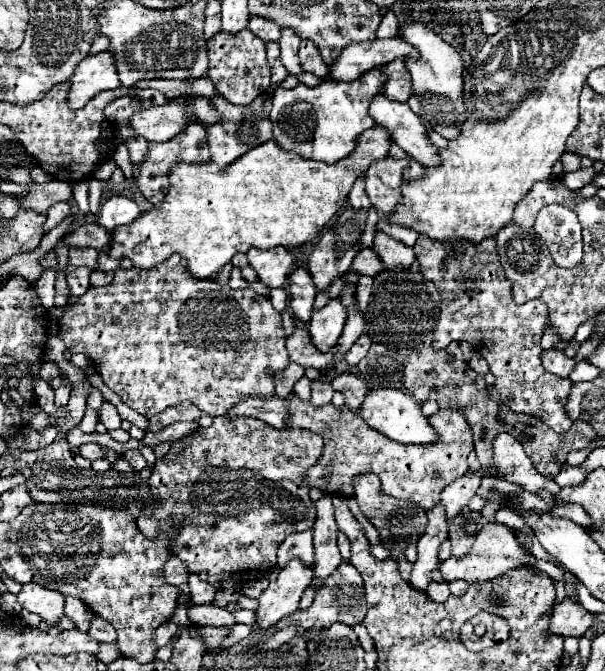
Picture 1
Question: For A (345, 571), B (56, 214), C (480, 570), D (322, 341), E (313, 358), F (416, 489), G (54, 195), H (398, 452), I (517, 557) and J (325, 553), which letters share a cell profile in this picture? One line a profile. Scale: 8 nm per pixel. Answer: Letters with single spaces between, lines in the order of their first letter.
A
B
C I
D
E
F H
G
J

